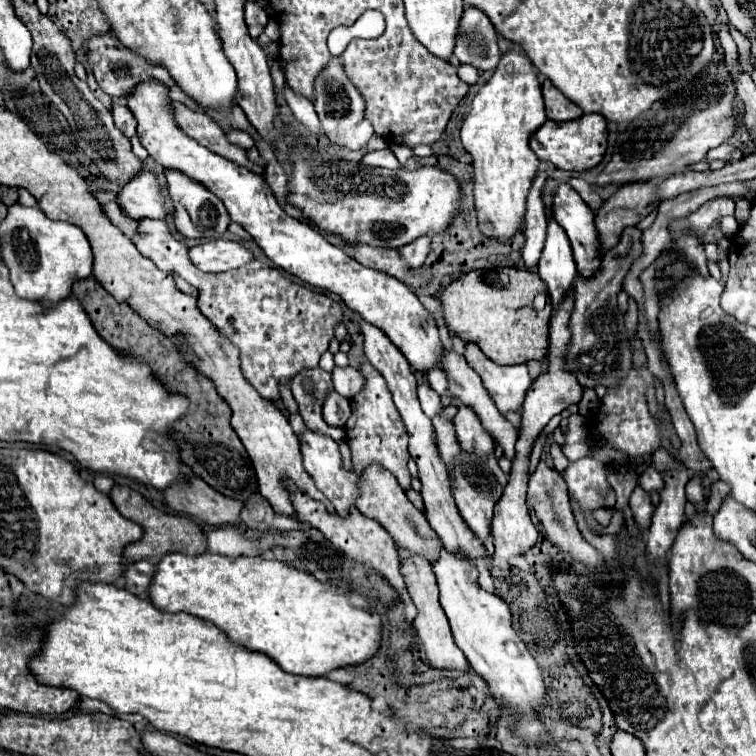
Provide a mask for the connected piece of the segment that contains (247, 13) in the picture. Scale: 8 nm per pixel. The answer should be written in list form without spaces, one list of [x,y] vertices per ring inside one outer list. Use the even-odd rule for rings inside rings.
[[[246,3],[244,7],[244,17],[246,17],[246,25],[248,25],[248,33],[258,39],[258,35],[264,31],[266,23],[268,23],[268,13],[264,9],[260,9],[256,3]]]

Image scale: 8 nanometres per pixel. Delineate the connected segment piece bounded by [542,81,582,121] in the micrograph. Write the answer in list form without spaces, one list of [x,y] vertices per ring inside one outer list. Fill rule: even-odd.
[[[550,81],[542,83],[544,103],[546,103],[546,115],[552,121],[572,121],[582,115],[582,109],[572,103],[568,97],[564,97]]]

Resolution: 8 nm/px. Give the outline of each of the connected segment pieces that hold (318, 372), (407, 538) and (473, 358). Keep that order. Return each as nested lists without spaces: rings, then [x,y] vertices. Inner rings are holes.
[[[320,367],[302,371],[292,379],[292,395],[300,407],[300,415],[306,427],[322,435],[328,435],[336,443],[340,443],[346,439],[346,433],[338,427],[330,427],[322,419],[322,403],[326,401],[326,395],[330,391],[334,391],[332,375],[322,371]]]
[[[368,467],[364,471],[364,477],[360,477],[360,499],[356,501],[356,507],[366,515],[376,519],[394,539],[396,547],[404,555],[422,555],[432,565],[434,559],[438,559],[442,551],[442,541],[436,537],[434,531],[430,531],[430,525],[426,523],[424,515],[408,501],[406,493],[400,489],[398,481],[384,471],[382,467]]]
[[[474,343],[466,345],[464,357],[468,365],[482,377],[482,383],[494,399],[500,413],[522,409],[522,399],[532,385],[532,379],[524,363],[512,367],[496,365]]]

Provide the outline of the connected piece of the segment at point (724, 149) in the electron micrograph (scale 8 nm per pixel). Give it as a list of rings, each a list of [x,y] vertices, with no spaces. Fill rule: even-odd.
[[[722,143],[720,147],[708,151],[706,159],[708,159],[708,161],[722,159],[722,161],[726,161],[726,163],[732,163],[732,161],[740,161],[740,159],[742,159],[742,151],[736,149],[734,145],[730,145],[730,143]]]

